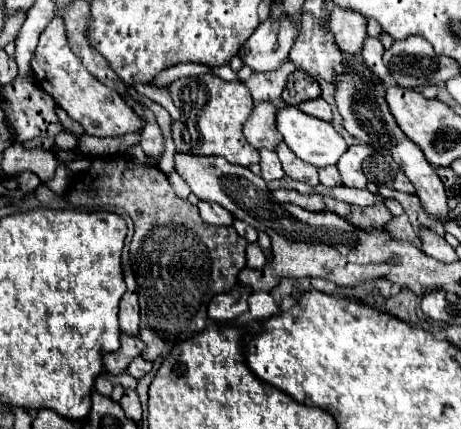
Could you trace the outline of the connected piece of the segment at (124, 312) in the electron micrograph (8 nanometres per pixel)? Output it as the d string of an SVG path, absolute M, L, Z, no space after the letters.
M125 266L127 292L119 302L119 326L127 334L139 332L139 302L137 302L137 284L129 266Z

